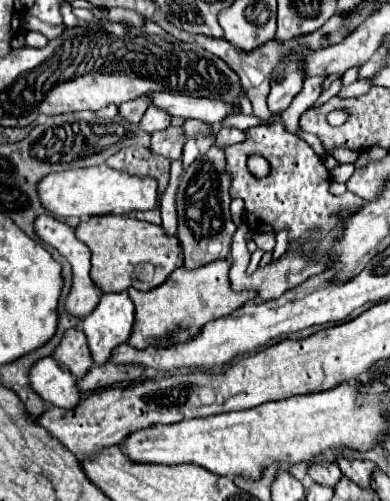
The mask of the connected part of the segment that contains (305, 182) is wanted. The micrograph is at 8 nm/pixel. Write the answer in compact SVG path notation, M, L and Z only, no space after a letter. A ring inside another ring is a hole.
M275 121L271 125L259 125L259 127L251 127L245 131L247 133L247 141L245 143L237 143L237 145L229 145L225 149L227 153L227 171L233 175L231 181L231 197L239 197L245 201L245 213L247 213L247 221L249 227L253 231L257 231L257 227L269 227L269 231L273 235L277 235L279 231L289 231L289 243L293 243L295 239L299 239L305 231L315 229L319 231L317 237L313 237L311 241L303 243L303 253L309 253L319 239L329 233L329 229L339 221L339 217L335 215L339 209L359 209L361 207L361 199L345 193L341 197L335 197L329 193L329 183L331 183L331 175L327 171L327 167L323 165L323 159L299 137L295 137L293 133L287 133L283 129L281 121ZM251 153L259 153L263 157L267 157L271 171L267 177L253 177L253 173L247 169L247 155Z

